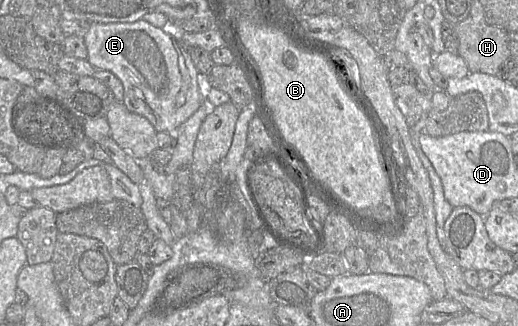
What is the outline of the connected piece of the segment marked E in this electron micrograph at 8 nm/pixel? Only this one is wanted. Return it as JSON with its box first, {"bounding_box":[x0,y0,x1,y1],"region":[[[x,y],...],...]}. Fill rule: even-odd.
{"bounding_box":[84,19,204,132],"region":[[[143,19],[131,23],[91,23],[84,36],[87,60],[94,69],[113,73],[124,89],[123,103],[133,113],[145,117],[156,132],[174,132],[204,104],[204,76],[193,64],[188,49],[161,28]]]}

